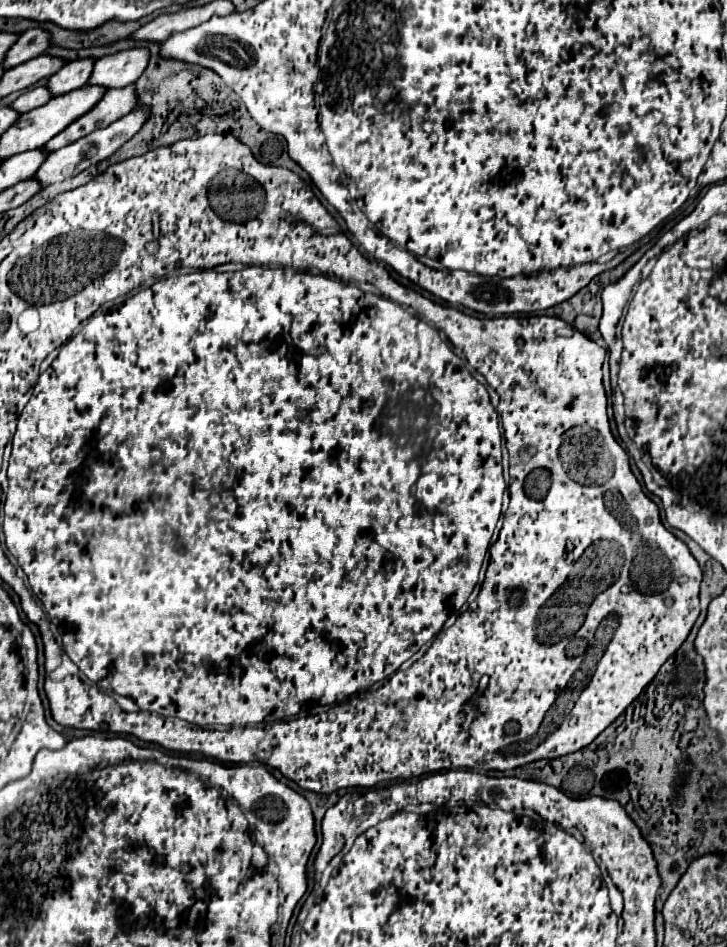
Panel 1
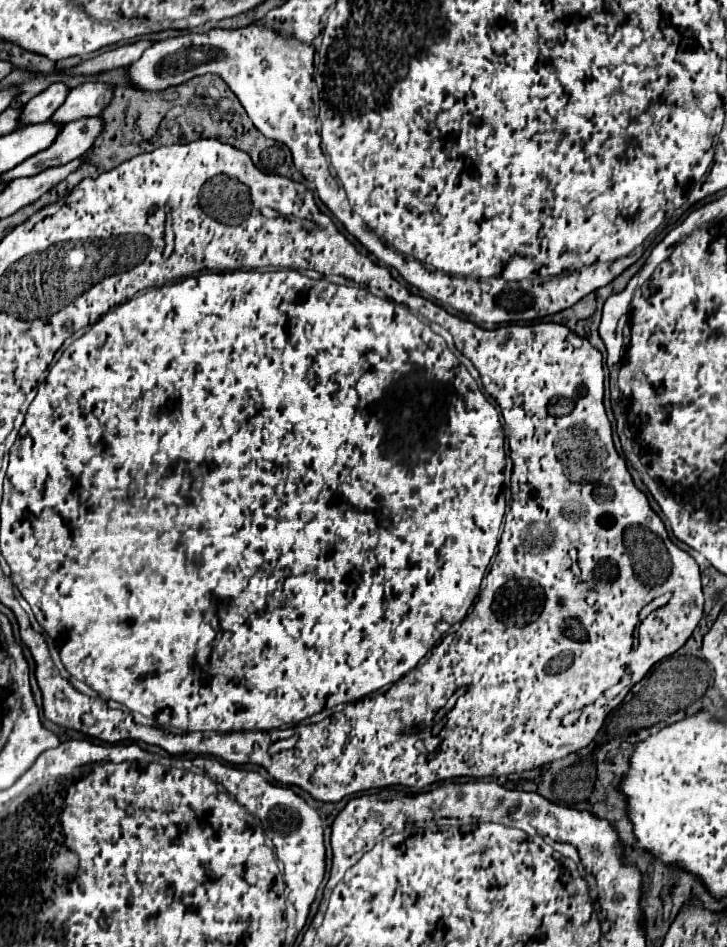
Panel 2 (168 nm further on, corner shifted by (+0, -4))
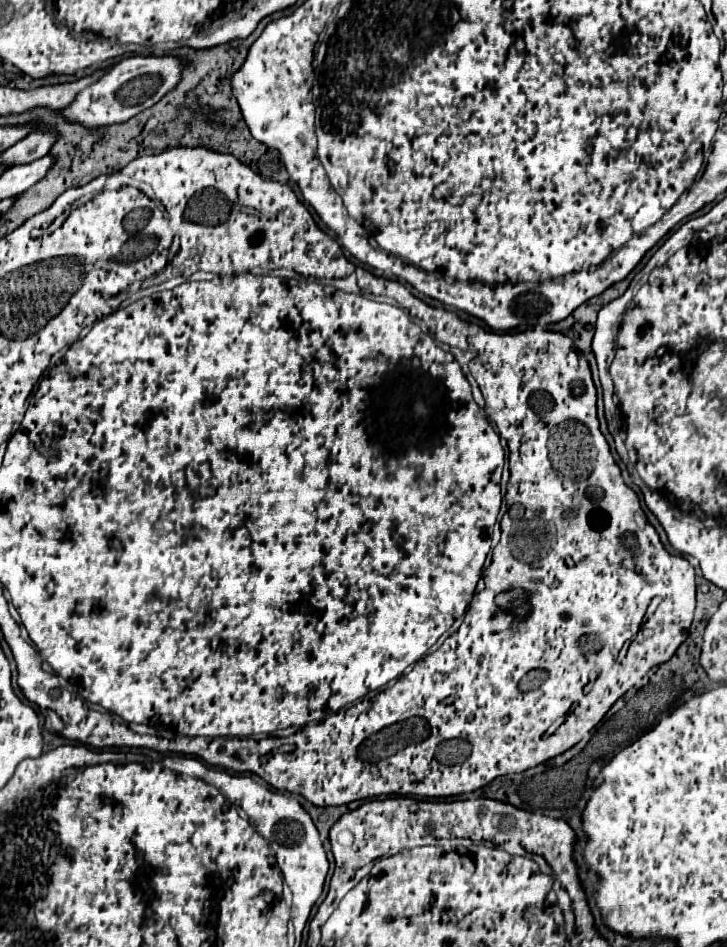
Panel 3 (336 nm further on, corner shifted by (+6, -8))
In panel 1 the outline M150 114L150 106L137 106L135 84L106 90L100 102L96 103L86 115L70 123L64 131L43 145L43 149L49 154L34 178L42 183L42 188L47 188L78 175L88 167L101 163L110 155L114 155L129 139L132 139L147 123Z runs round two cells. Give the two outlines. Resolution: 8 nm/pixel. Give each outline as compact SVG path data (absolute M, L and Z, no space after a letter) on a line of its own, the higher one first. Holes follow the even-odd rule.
M135 84L106 90L100 102L96 103L86 115L79 117L74 123L70 123L64 131L52 137L48 143L43 145L43 149L48 152L57 151L65 145L78 141L81 137L89 135L96 129L108 127L136 107L137 92Z
M139 105L130 113L124 115L124 117L120 117L114 123L108 125L108 127L96 129L89 135L74 141L74 143L65 145L57 151L49 152L46 160L38 169L36 175L34 175L34 178L42 183L42 188L47 188L55 183L63 182L67 178L78 175L81 171L88 169L88 167L101 163L104 159L108 159L110 155L114 155L129 139L136 135L147 123L150 114L150 106Z

